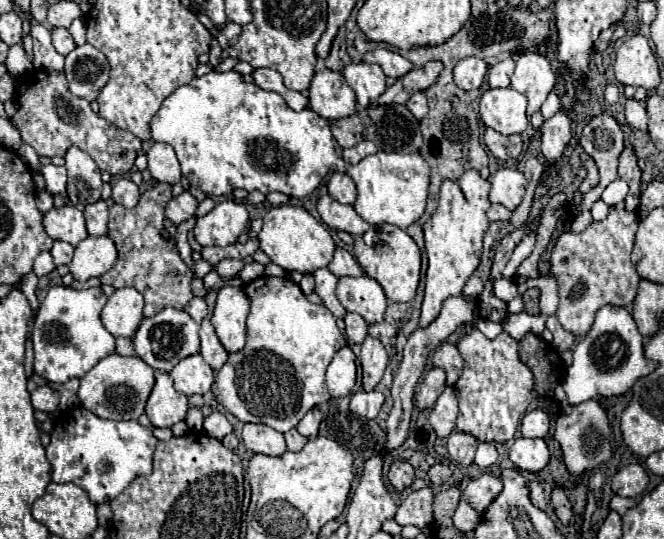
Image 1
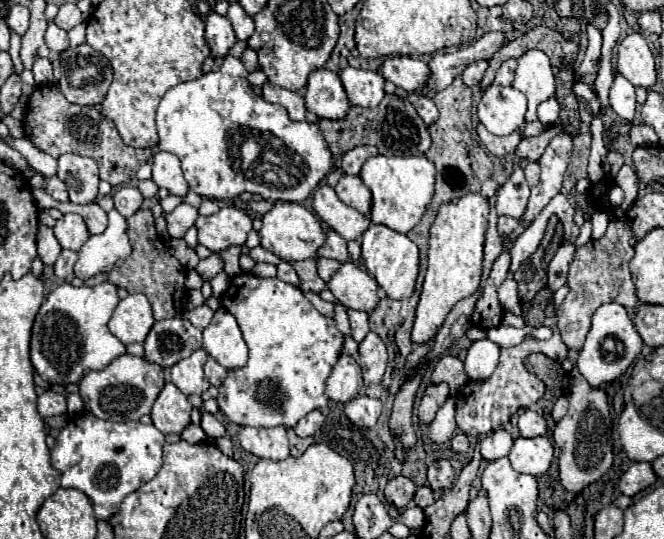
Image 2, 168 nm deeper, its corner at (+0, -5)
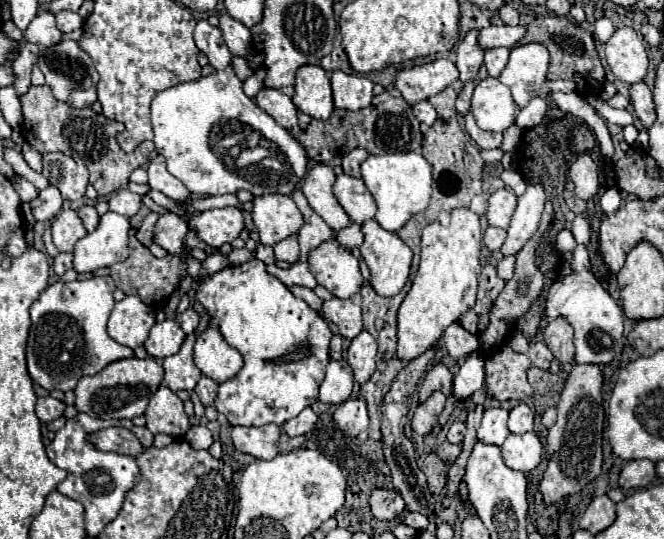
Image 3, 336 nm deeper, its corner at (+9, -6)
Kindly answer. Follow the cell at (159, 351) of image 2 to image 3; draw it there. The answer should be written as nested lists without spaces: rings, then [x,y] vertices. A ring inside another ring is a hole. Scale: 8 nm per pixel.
[[[165,319],[151,327],[149,337],[143,343],[143,347],[151,357],[165,359],[165,357],[175,355],[183,341],[185,341],[185,333],[181,325],[175,319]]]

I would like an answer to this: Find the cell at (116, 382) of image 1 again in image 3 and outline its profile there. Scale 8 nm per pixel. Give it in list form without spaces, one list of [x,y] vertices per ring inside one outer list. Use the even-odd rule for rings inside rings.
[[[153,357],[119,359],[109,363],[97,375],[79,379],[75,387],[77,397],[75,407],[77,411],[99,419],[133,419],[137,415],[143,415],[151,395],[157,391],[161,381],[163,381],[163,367]]]

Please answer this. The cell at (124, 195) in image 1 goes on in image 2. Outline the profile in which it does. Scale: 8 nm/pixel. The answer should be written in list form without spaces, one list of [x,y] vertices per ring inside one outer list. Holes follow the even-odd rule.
[[[122,186],[112,198],[114,198],[116,210],[126,218],[130,218],[136,210],[140,210],[140,206],[144,202],[144,198],[136,186]]]

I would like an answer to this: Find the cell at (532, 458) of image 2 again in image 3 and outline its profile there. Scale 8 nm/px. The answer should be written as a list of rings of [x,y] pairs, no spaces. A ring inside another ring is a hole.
[[[511,433],[501,445],[501,451],[507,467],[521,473],[529,473],[541,463],[543,445],[535,433],[523,433],[523,435]]]

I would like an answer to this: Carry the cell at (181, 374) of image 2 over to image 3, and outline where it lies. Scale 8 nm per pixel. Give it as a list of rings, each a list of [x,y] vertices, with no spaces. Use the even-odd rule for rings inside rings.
[[[204,311],[200,317],[197,331],[193,335],[187,335],[179,353],[175,353],[175,355],[171,355],[163,361],[165,383],[167,383],[167,387],[171,387],[171,391],[179,391],[179,389],[193,391],[195,383],[203,375],[199,371],[199,367],[195,367],[195,361],[193,361],[193,343],[195,343],[195,335],[202,333],[208,327],[208,324],[209,316]]]

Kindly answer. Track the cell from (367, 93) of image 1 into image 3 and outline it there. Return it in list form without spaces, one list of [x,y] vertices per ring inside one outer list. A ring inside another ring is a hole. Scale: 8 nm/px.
[[[333,71],[331,87],[333,87],[333,103],[337,109],[359,111],[371,105],[373,83],[365,75],[349,75],[343,71]]]

